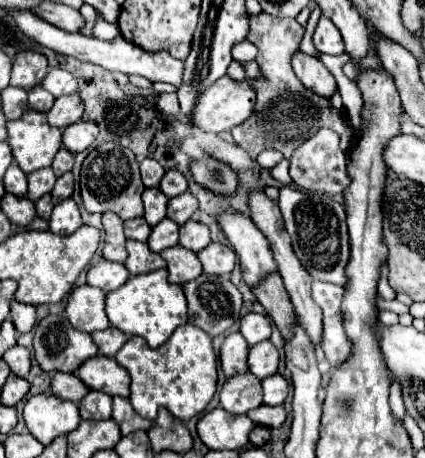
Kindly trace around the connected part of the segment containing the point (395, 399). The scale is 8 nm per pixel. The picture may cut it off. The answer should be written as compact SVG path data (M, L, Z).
M398 382L392 384L390 388L390 406L392 406L392 414L396 420L404 422L404 416L406 416L406 410L404 410L404 402L402 402L402 394L400 394L400 386Z

